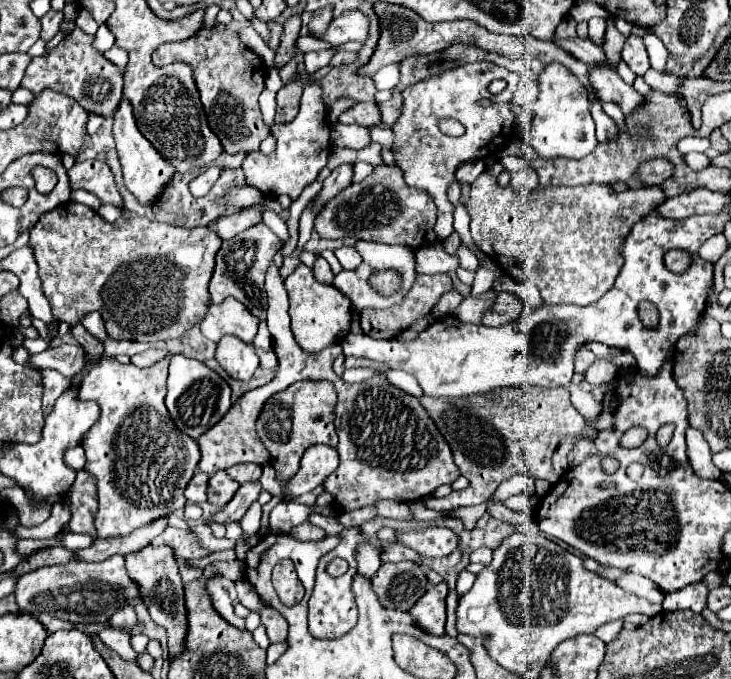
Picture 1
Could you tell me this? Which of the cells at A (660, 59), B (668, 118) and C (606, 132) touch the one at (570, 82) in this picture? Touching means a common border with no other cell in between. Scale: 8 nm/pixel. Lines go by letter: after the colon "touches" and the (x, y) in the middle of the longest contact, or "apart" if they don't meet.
A: apart
B: touches (555, 157)
C: touches (593, 122)

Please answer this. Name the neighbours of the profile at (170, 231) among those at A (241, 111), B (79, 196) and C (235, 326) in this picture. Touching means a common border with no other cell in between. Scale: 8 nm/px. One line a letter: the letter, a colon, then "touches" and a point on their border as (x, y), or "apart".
A: apart
B: touches (84, 204)
C: touches (204, 314)

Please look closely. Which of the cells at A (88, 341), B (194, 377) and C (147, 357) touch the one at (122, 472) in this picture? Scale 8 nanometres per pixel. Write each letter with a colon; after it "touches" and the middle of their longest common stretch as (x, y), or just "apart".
A: touches (96, 361)
B: touches (167, 407)
C: touches (148, 366)

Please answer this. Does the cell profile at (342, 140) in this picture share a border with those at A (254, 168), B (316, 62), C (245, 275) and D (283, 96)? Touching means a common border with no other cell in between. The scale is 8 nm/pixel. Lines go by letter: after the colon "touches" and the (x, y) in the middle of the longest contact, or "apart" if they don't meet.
A: touches (329, 134)
B: apart
C: apart
D: apart

